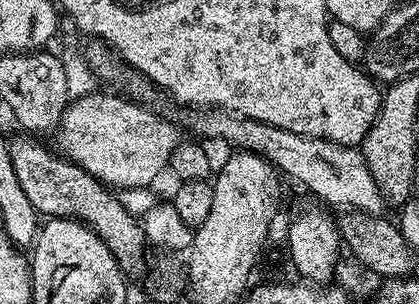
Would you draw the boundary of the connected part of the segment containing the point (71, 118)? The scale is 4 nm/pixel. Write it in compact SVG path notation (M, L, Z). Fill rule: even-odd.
M94 93L79 98L72 98L59 118L57 136L59 135L58 150L72 163L85 169L94 179L106 184L112 189L150 188L154 179L162 171L168 170L173 149L181 142L179 131L163 115L142 107L139 103L130 103L119 95L101 95Z

